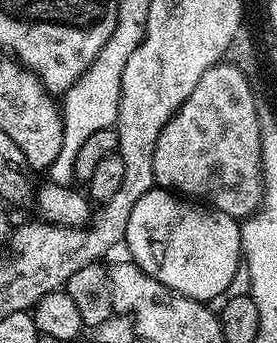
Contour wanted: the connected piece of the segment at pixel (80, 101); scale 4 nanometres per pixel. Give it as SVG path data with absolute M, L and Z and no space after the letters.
M87 69L73 85L62 94L62 116L64 134L62 149L58 151L58 159L54 159L51 168L51 184L64 185L64 169L68 169L68 157L78 155L82 143L94 135L94 131L102 131L115 126L118 107L120 106L120 69Z

